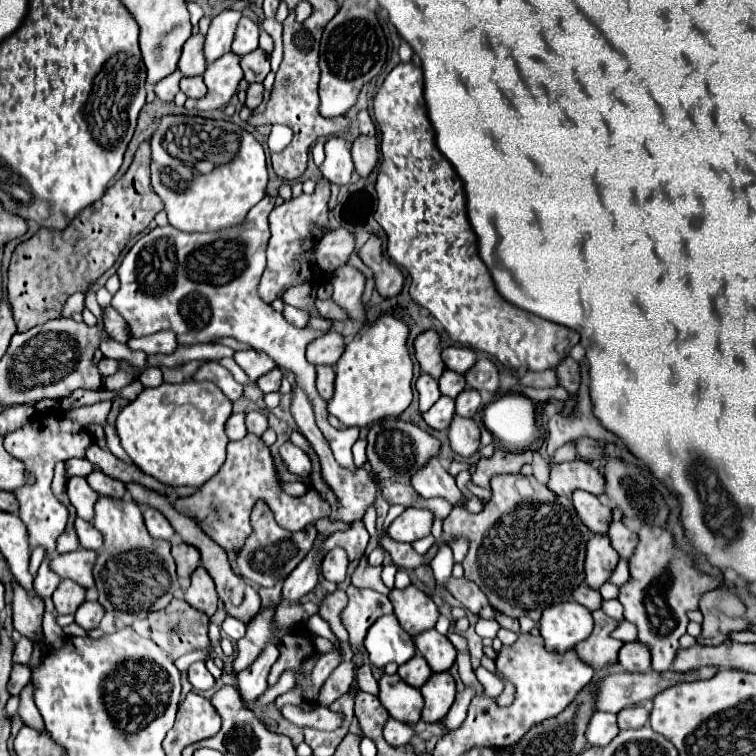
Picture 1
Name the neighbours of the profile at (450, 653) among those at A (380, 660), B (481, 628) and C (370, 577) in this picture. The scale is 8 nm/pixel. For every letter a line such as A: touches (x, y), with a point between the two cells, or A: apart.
A: touches (415, 644)
B: apart
C: apart

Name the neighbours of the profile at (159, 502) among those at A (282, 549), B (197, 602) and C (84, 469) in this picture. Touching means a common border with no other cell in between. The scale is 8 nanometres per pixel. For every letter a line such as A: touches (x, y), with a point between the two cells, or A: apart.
A: touches (245, 579)
B: touches (212, 579)
C: apart

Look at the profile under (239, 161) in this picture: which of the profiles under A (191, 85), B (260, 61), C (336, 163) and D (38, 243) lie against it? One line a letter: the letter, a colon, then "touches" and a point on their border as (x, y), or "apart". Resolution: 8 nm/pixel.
A: apart
B: apart
C: apart
D: touches (150, 177)

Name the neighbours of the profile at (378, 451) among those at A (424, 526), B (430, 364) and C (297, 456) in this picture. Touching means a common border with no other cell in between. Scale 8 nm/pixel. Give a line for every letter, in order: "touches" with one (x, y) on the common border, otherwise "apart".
A: touches (423, 508)
B: apart
C: apart

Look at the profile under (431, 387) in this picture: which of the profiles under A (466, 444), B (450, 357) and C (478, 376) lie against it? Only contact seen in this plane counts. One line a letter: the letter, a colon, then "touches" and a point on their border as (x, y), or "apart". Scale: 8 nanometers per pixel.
A: apart
B: apart
C: apart

